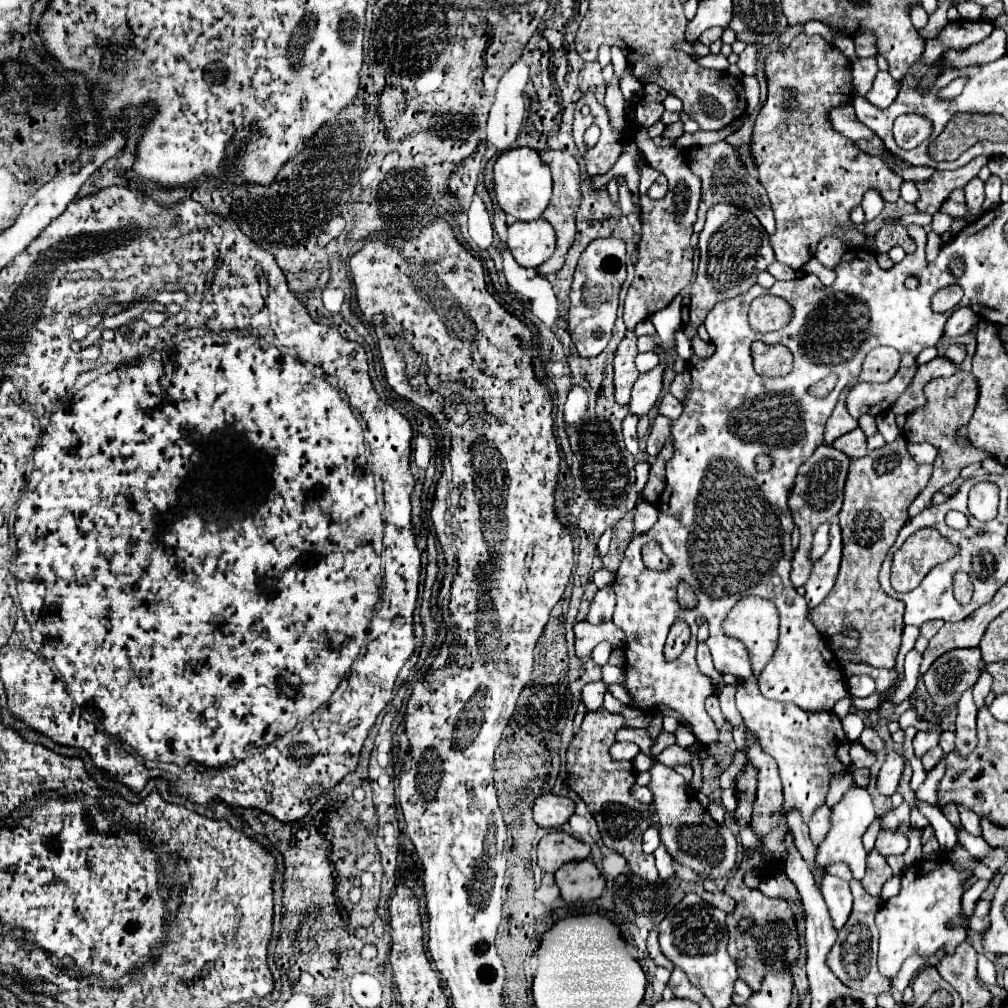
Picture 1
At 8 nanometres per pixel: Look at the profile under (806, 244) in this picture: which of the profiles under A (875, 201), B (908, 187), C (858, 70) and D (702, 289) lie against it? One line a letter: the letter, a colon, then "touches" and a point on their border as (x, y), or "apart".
A: touches (880, 193)
B: touches (900, 188)
C: touches (852, 79)
D: touches (772, 248)

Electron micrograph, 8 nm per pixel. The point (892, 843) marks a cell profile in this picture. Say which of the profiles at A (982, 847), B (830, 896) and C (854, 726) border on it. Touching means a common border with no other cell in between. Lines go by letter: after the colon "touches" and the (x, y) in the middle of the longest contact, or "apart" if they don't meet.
A: apart
B: apart
C: apart

